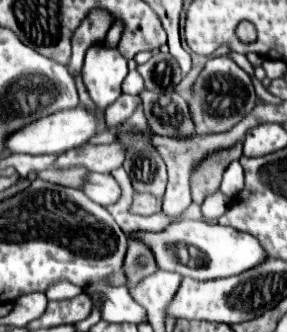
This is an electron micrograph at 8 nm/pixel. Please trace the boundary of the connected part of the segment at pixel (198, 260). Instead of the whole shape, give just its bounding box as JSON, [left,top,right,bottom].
[130,220,266,280]

